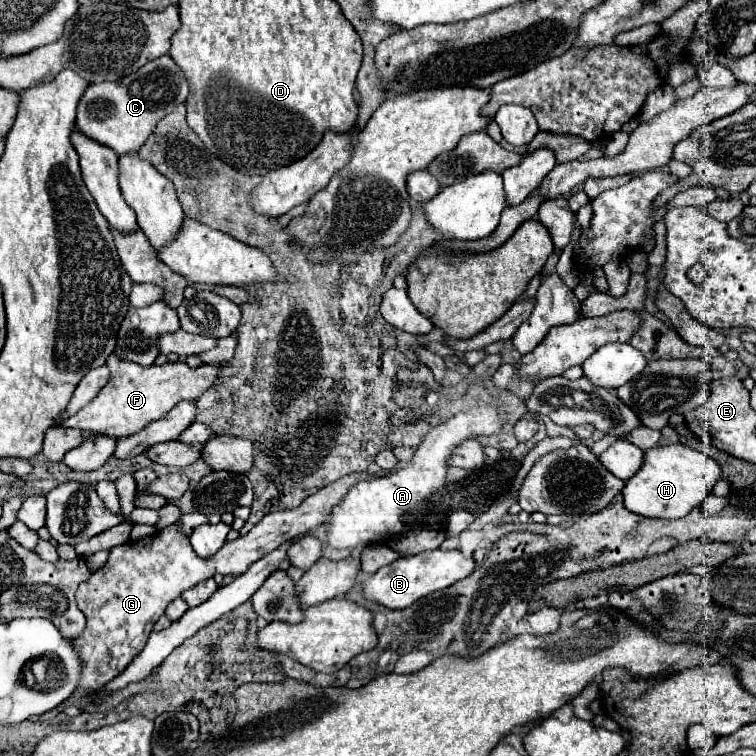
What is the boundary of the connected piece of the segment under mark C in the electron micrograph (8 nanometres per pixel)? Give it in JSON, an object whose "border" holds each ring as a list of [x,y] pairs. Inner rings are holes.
{"border":[[[160,56],[144,64],[138,72],[122,78],[120,82],[100,82],[90,84],[84,96],[80,98],[76,130],[90,140],[112,148],[118,156],[136,152],[158,120],[182,104],[188,96],[188,82],[182,70],[170,60],[170,56]]]}

